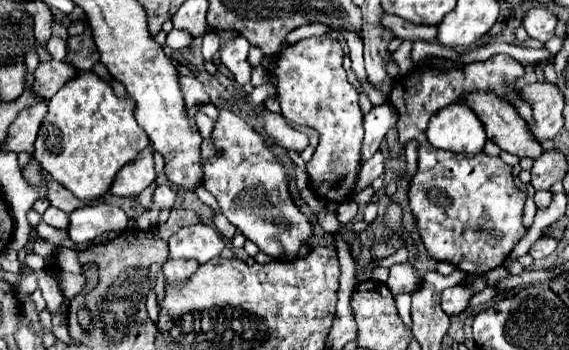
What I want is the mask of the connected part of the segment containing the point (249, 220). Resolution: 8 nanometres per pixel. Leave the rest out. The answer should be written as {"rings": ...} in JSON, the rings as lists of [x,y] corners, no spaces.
{"rings":[[[218,108],[210,140],[216,154],[204,162],[204,188],[216,196],[222,214],[252,240],[260,252],[280,262],[296,260],[300,246],[312,236],[312,224],[308,216],[296,208],[290,196],[282,160],[276,158],[260,132],[230,110]]]}

